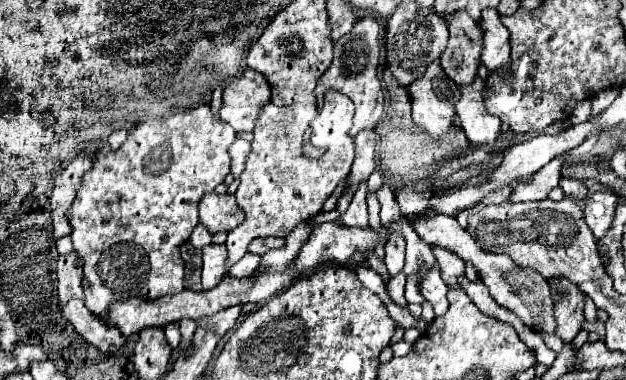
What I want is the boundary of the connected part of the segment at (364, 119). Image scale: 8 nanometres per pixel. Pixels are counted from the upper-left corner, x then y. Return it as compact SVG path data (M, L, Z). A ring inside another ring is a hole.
M372 16L360 18L354 24L352 32L348 36L342 36L334 44L334 62L324 72L324 76L320 76L320 80L318 80L318 86L316 86L318 106L322 106L324 92L328 88L340 90L342 94L346 94L354 102L356 114L354 114L354 126L350 130L350 136L356 136L364 128L374 128L380 120L380 114L382 114L382 108L384 108L384 92L382 92L380 80L376 76L378 58L380 58L380 24Z

